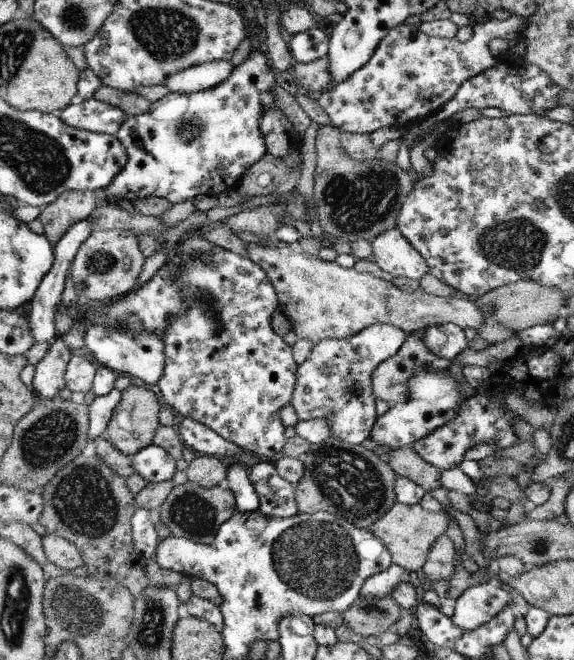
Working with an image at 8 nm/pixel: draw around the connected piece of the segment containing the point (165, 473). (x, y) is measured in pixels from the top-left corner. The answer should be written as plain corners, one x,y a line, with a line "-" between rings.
149,444
131,457
134,473
140,474
149,483
166,483
176,474
176,460
160,445

